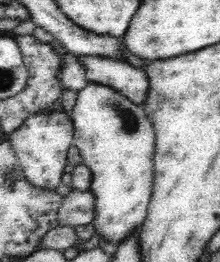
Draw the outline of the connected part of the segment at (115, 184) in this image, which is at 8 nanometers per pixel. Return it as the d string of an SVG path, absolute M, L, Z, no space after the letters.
M89 82L77 94L71 118L73 146L92 174L89 191L95 198L93 226L100 239L121 243L142 227L154 186L156 138L143 109L112 87Z

